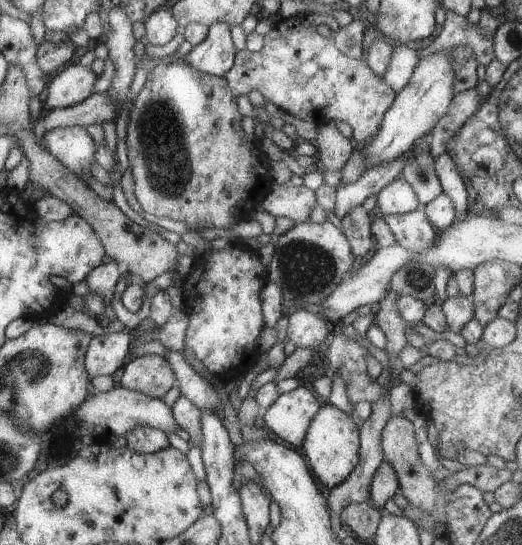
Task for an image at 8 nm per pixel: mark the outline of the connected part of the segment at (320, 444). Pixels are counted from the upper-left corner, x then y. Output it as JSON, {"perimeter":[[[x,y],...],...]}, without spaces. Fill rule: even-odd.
{"perimeter":[[[328,403],[319,406],[312,417],[301,446],[308,458],[311,471],[329,489],[338,486],[360,460],[359,430],[356,429],[350,415]]]}

